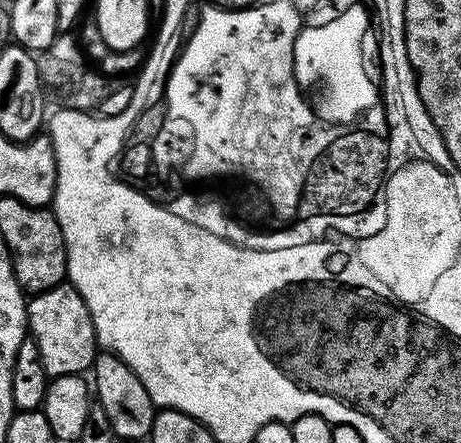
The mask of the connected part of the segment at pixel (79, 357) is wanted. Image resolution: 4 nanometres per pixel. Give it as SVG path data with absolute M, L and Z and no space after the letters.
M69 283L32 296L27 307L27 323L30 336L41 353L42 366L50 378L82 374L92 366L97 354L92 316L80 293Z

